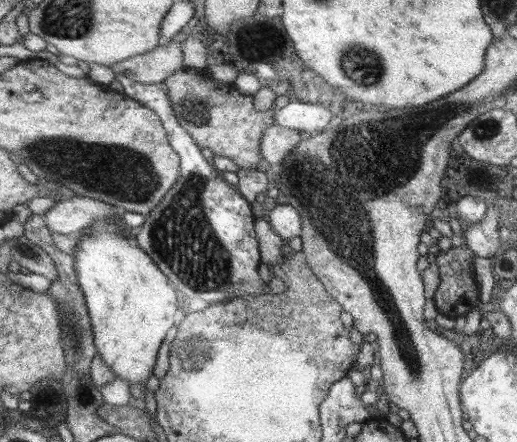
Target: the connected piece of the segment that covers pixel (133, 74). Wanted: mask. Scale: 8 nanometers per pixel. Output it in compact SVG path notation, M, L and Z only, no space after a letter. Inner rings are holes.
M174 41L166 45L159 44L159 46L152 48L149 52L145 52L145 54L133 56L115 65L111 65L109 68L113 74L121 74L125 78L141 84L162 83L169 76L173 75L175 71L182 68L181 44Z

